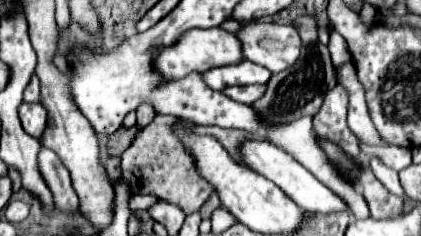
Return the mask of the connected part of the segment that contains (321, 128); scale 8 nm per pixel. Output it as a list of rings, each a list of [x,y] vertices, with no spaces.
[[[335,85],[325,95],[319,113],[313,117],[313,133],[319,139],[327,139],[339,145],[343,151],[349,153],[353,161],[359,161],[361,155],[359,139],[347,127],[347,103],[349,103],[347,89],[343,85]]]

